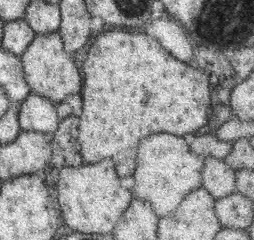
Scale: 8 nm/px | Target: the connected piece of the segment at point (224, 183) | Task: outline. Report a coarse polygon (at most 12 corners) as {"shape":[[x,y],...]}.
{"shape":[[217,157],[206,160],[202,187],[214,199],[235,191],[235,171]]}

